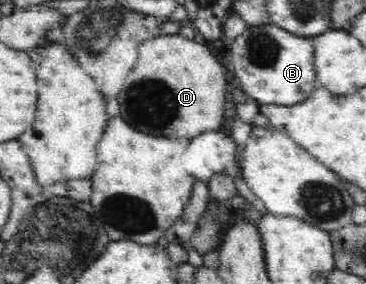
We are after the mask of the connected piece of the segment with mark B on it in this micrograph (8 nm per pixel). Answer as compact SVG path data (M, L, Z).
M273 21L261 26L249 26L237 35L224 50L234 77L240 81L242 91L262 106L291 106L307 99L317 87L315 49L311 39L281 30Z

